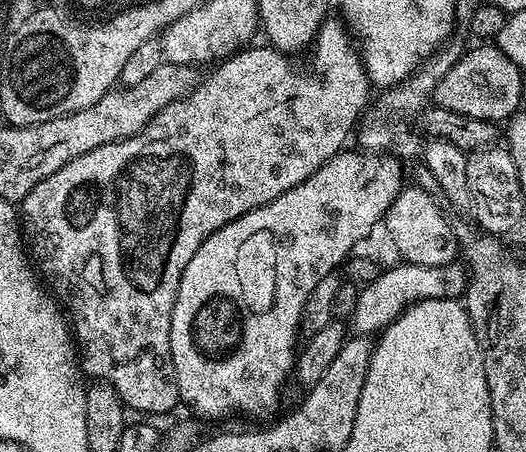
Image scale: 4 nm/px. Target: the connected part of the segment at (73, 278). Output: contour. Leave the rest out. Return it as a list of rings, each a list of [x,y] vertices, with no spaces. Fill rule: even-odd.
[[[326,19],[318,31],[315,41],[307,54],[308,62],[299,69],[293,58],[286,53],[279,53],[271,47],[252,49],[245,47],[239,53],[224,58],[215,66],[216,69],[208,78],[201,80],[188,96],[170,103],[158,115],[154,115],[151,123],[133,137],[127,137],[114,143],[106,143],[102,147],[94,147],[94,151],[86,151],[86,155],[78,155],[66,167],[54,171],[38,187],[34,187],[22,202],[22,233],[30,250],[31,260],[38,270],[39,276],[46,282],[47,288],[58,298],[59,304],[66,310],[74,330],[74,341],[78,346],[81,370],[89,378],[104,381],[124,400],[129,410],[137,409],[137,414],[168,413],[175,405],[181,404],[178,383],[174,375],[174,363],[170,355],[170,315],[174,307],[174,299],[178,291],[178,283],[182,279],[182,271],[186,271],[186,263],[194,259],[194,251],[202,247],[202,243],[214,231],[226,227],[234,219],[278,199],[286,191],[298,187],[318,167],[326,164],[334,154],[341,152],[344,145],[353,136],[362,114],[369,108],[368,89],[370,82],[364,70],[364,60],[360,58],[360,50],[354,44],[349,30],[343,20]]]

